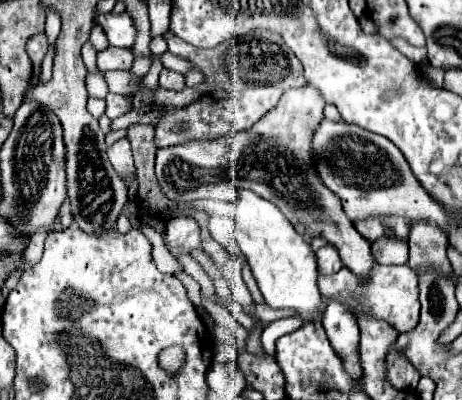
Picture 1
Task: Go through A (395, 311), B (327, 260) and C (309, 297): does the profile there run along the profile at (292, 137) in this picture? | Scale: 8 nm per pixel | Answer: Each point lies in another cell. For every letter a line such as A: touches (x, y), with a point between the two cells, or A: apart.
A: touches (358, 273)
B: touches (337, 251)
C: touches (276, 206)

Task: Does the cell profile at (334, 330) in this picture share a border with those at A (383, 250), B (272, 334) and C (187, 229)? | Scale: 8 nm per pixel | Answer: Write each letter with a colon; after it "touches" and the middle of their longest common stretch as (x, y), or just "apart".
A: apart
B: apart
C: apart

